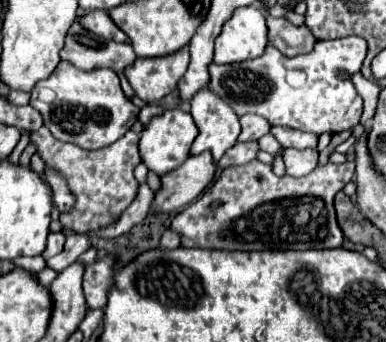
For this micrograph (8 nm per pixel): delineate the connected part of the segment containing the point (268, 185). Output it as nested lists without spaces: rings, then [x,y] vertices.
[[[252,160],[242,166],[230,166],[222,170],[220,178],[192,204],[188,204],[170,224],[174,232],[180,234],[182,248],[206,248],[206,250],[324,250],[338,248],[344,242],[344,234],[338,228],[334,214],[334,196],[354,178],[354,162],[342,164],[327,163],[316,166],[308,176],[276,176],[270,164]]]

